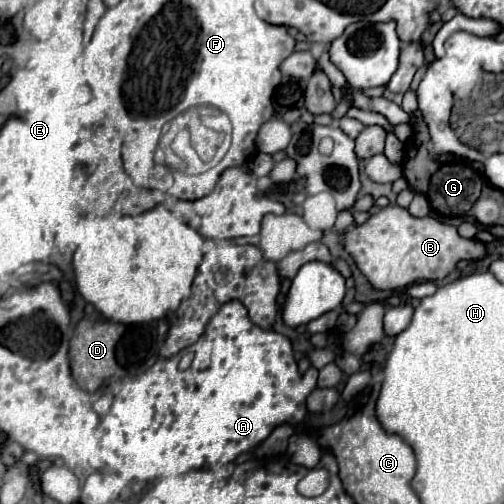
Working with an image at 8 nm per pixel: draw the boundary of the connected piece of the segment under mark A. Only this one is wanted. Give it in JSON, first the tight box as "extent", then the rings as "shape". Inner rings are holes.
{"extent":[99,301,318,481],"shape":[[[229,301],[225,303],[217,315],[209,321],[205,333],[199,337],[199,341],[191,347],[191,351],[195,353],[195,359],[191,363],[191,367],[187,371],[179,371],[177,369],[177,363],[179,363],[179,355],[171,357],[171,359],[159,359],[153,367],[149,367],[141,377],[137,379],[131,379],[127,383],[125,389],[121,389],[117,395],[115,395],[115,403],[111,405],[109,413],[101,419],[101,425],[99,425],[99,431],[101,431],[101,457],[103,457],[103,463],[109,467],[109,469],[115,469],[123,479],[127,481],[151,481],[151,479],[157,479],[157,477],[167,477],[167,475],[181,475],[181,473],[187,473],[191,469],[207,469],[207,467],[213,467],[213,465],[227,465],[231,461],[235,461],[241,453],[257,447],[271,431],[273,427],[281,425],[281,423],[289,423],[289,425],[297,425],[303,421],[307,409],[305,409],[305,399],[307,395],[316,388],[318,379],[318,370],[314,367],[310,368],[310,371],[305,374],[299,373],[297,369],[297,361],[295,361],[295,355],[293,355],[293,347],[291,347],[291,341],[285,337],[285,335],[279,335],[275,331],[263,331],[261,327],[257,327],[255,323],[251,323],[249,315],[247,315],[247,309],[239,303],[239,301]]]}

